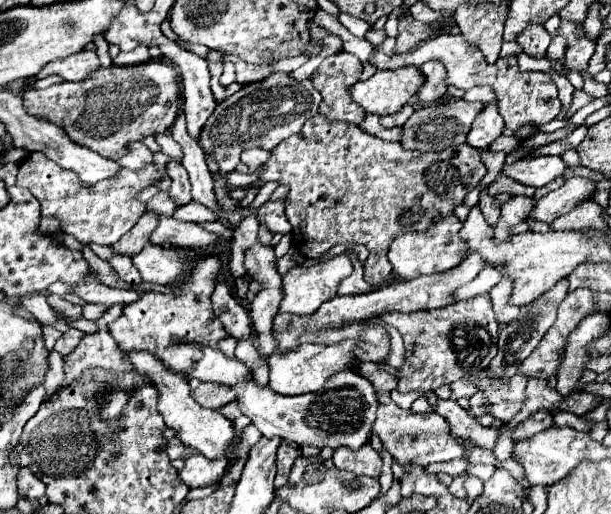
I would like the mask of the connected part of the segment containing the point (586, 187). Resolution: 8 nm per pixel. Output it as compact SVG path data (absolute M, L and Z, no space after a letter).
M572 177L560 189L550 191L542 199L538 199L526 219L534 219L534 221L542 221L550 225L556 217L574 209L578 201L592 197L592 193L594 193L594 183L590 179Z

